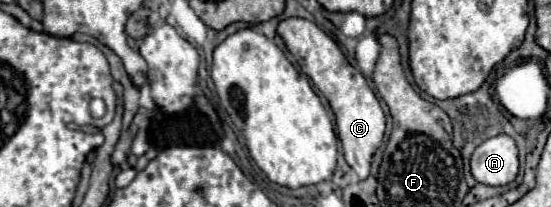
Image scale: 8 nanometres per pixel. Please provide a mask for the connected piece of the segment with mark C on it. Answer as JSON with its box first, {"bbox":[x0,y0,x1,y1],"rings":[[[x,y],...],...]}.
{"bbox":[277,18,385,180],"rings":[[[287,18],[279,22],[277,32],[283,38],[287,50],[295,56],[303,74],[307,74],[317,86],[317,90],[329,100],[335,114],[337,136],[343,146],[345,160],[355,170],[359,180],[367,180],[371,172],[373,152],[377,152],[377,148],[381,146],[385,132],[385,114],[379,106],[377,96],[367,86],[363,74],[347,62],[337,42],[329,38],[317,24],[303,18]]]}

